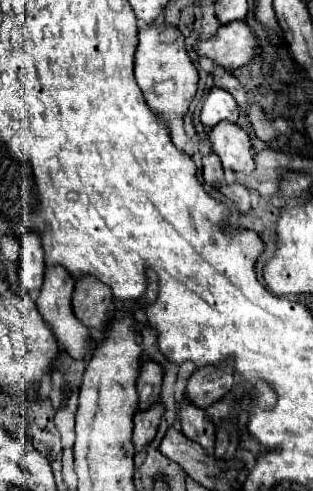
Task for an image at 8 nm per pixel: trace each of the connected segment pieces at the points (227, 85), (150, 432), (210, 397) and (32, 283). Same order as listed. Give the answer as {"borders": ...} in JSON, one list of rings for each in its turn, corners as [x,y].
{"borders":[[[[216,66],[214,72],[212,72],[212,76],[214,76],[214,86],[216,86],[216,88],[224,88],[224,90],[228,90],[240,106],[246,106],[246,104],[248,104],[248,98],[246,98],[246,94],[242,92],[242,90],[244,90],[242,84],[240,84],[230,72],[226,72],[224,68]]],[[[156,402],[156,406],[150,406],[150,410],[142,410],[136,412],[134,416],[134,448],[136,452],[140,452],[146,444],[152,442],[158,426],[160,426],[160,418],[162,418],[162,402]]],[[[230,366],[198,368],[186,382],[188,398],[202,410],[218,402],[234,386],[234,370]]],[[[22,234],[22,256],[20,256],[20,276],[22,276],[22,296],[34,296],[42,286],[44,276],[44,250],[38,234]]]]}

